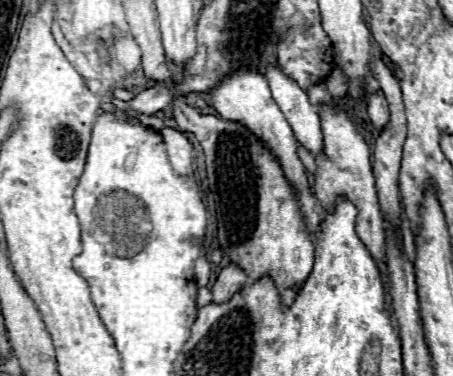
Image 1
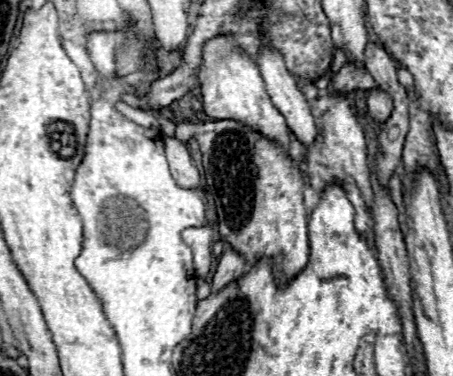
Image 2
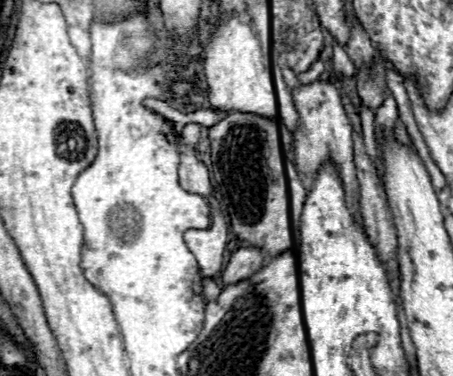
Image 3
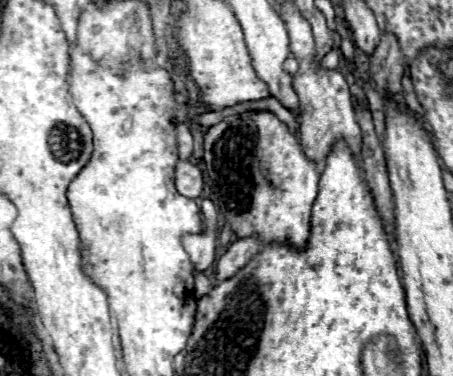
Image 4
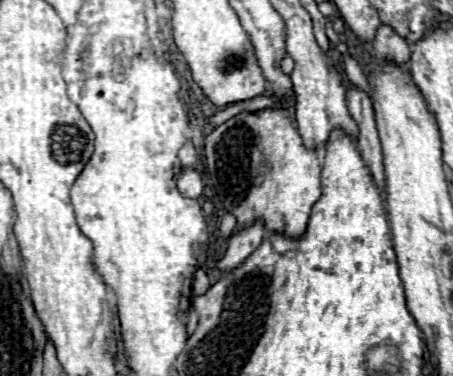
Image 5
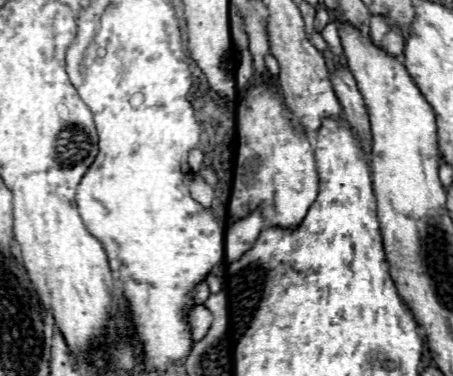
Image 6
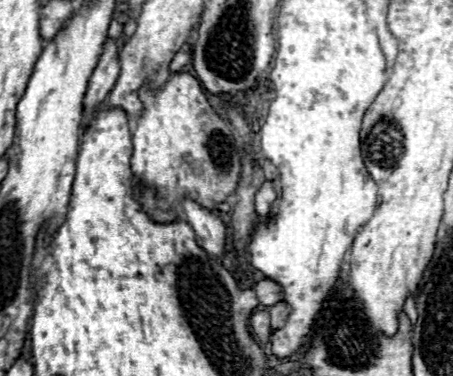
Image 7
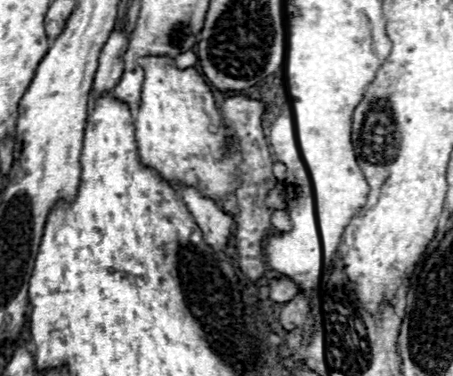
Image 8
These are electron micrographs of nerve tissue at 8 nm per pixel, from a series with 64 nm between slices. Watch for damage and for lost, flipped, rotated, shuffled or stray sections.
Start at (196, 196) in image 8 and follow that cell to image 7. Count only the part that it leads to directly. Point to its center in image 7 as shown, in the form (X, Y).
(208, 229)

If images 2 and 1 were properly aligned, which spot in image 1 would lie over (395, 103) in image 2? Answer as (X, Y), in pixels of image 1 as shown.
(393, 99)

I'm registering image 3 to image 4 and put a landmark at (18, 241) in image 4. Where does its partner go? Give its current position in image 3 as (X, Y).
(22, 241)

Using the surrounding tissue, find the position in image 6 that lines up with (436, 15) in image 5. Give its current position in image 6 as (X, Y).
(430, 16)

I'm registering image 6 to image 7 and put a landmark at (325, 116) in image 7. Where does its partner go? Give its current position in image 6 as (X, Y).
(133, 115)

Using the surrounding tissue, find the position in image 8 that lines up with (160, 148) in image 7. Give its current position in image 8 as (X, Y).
(166, 147)

